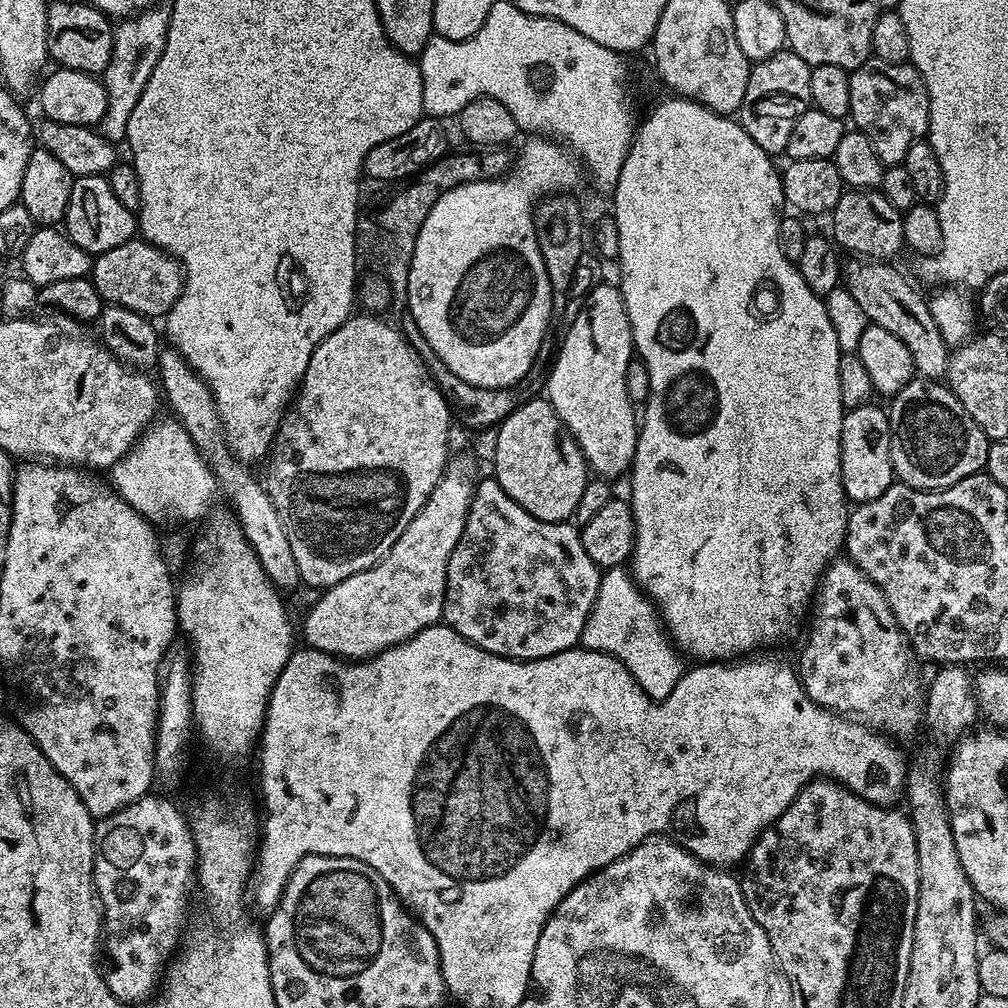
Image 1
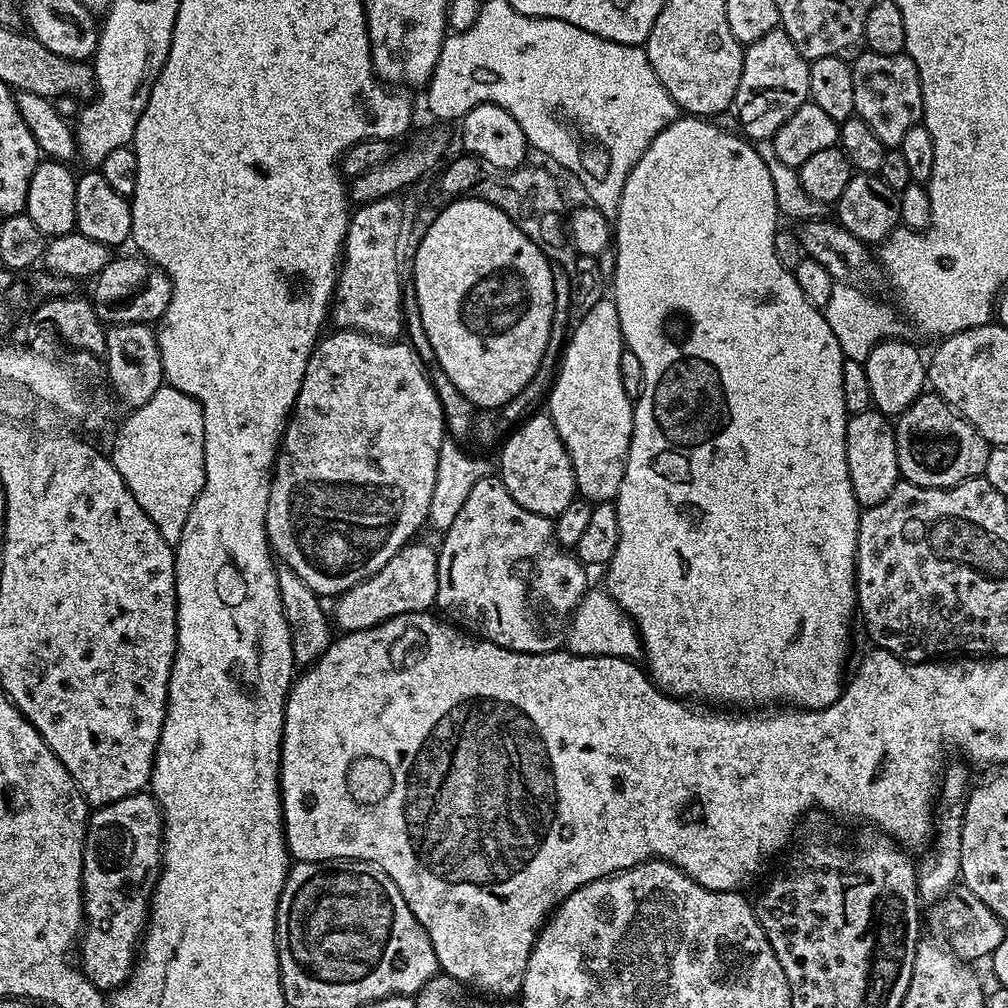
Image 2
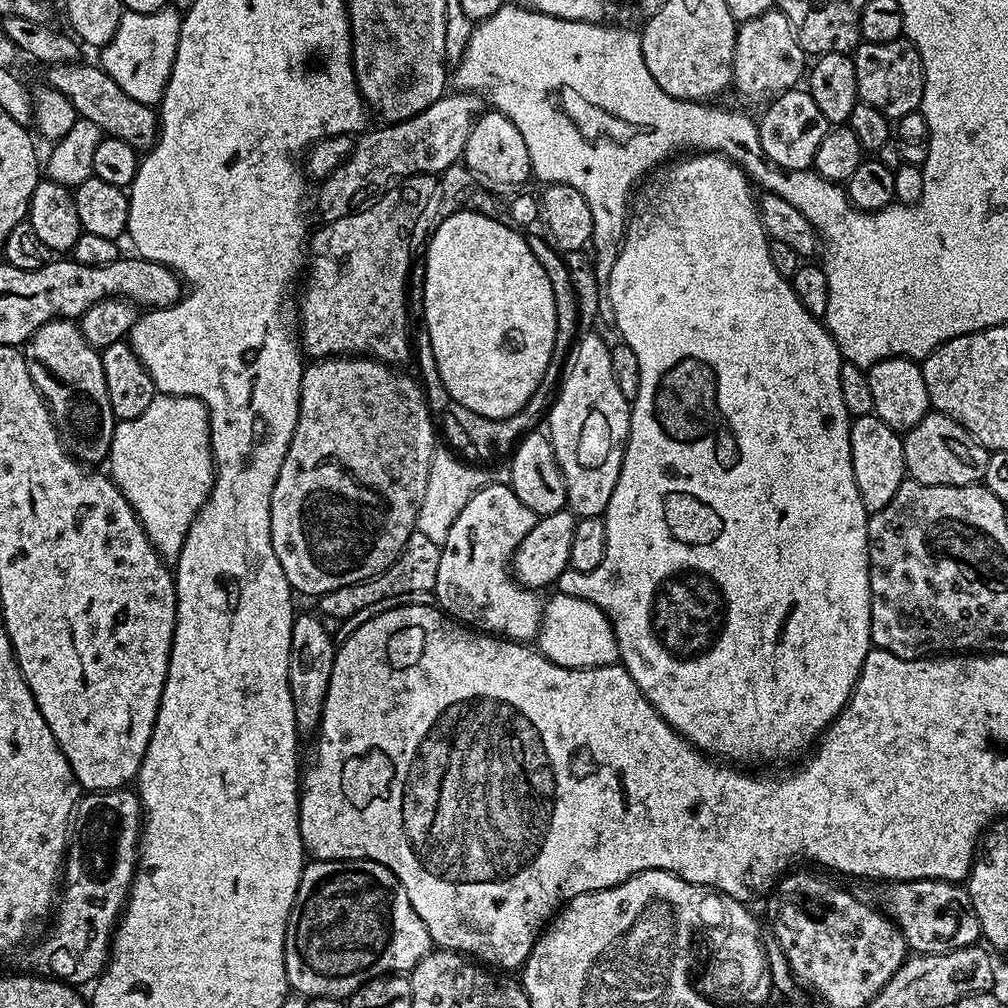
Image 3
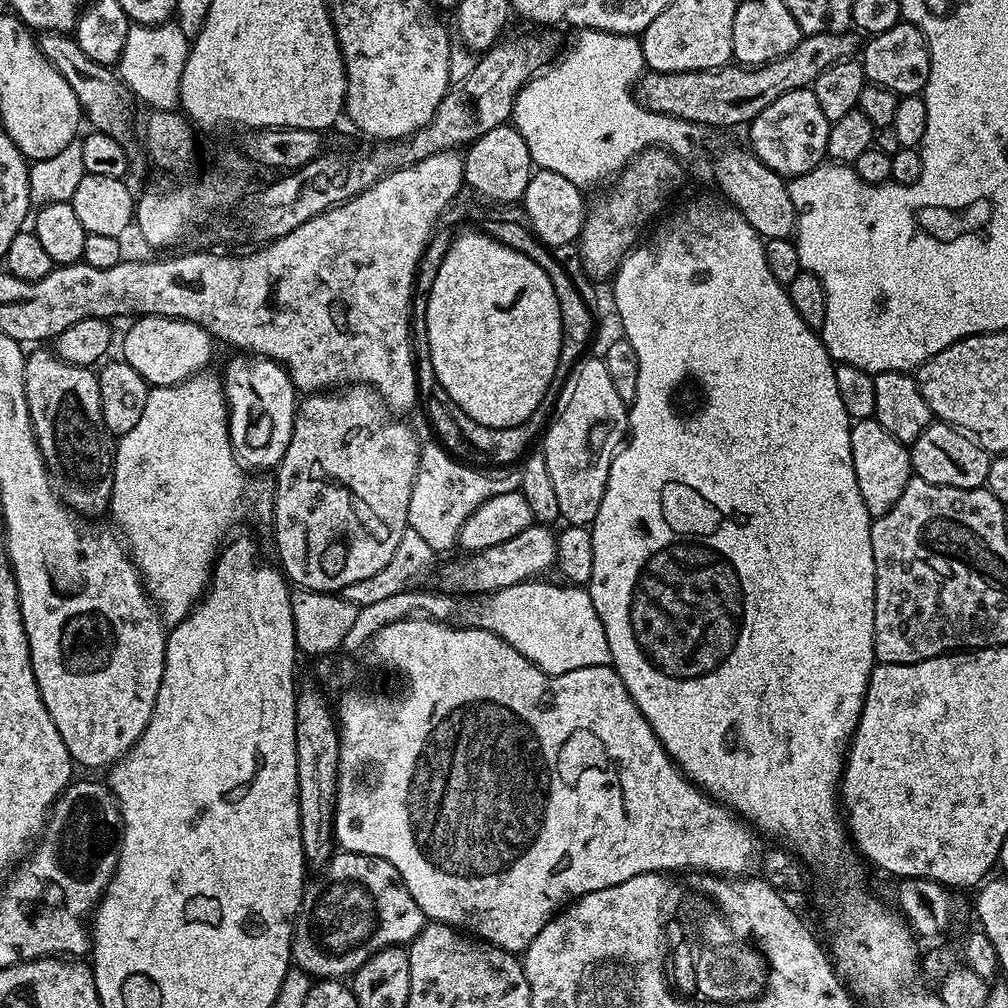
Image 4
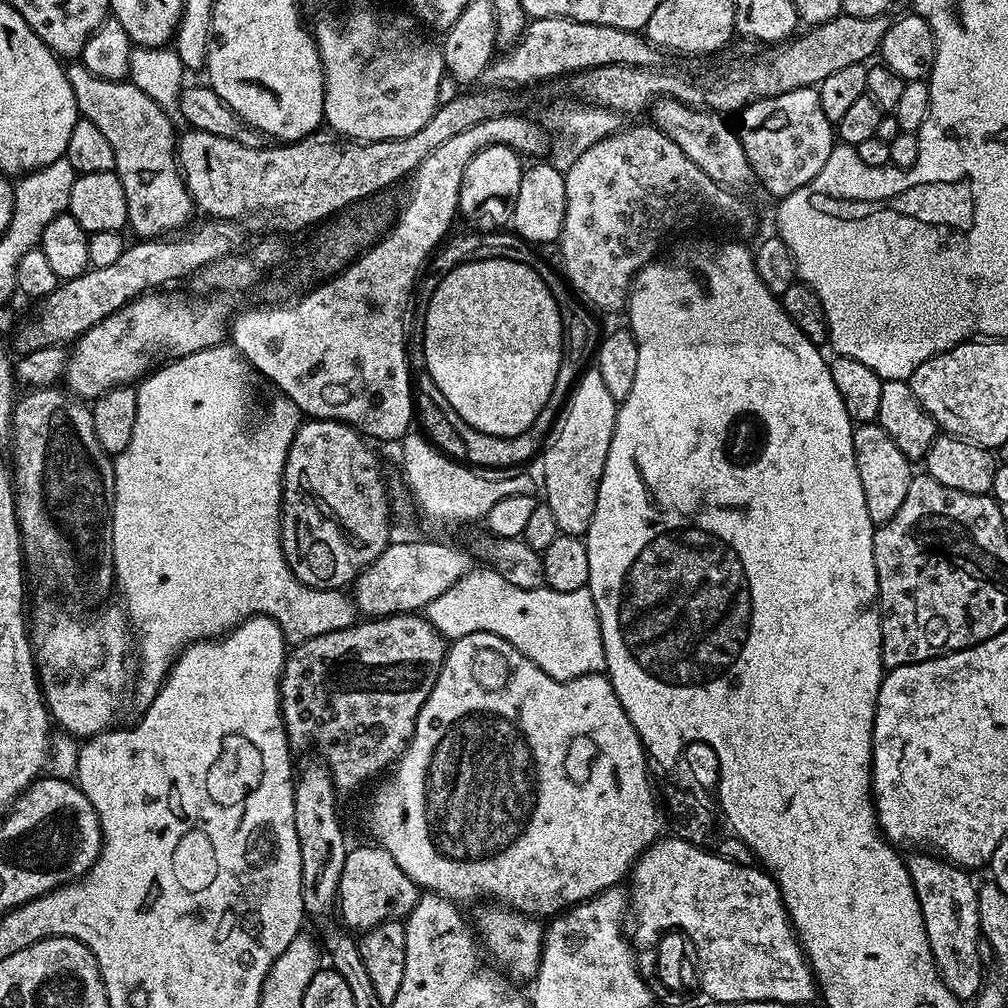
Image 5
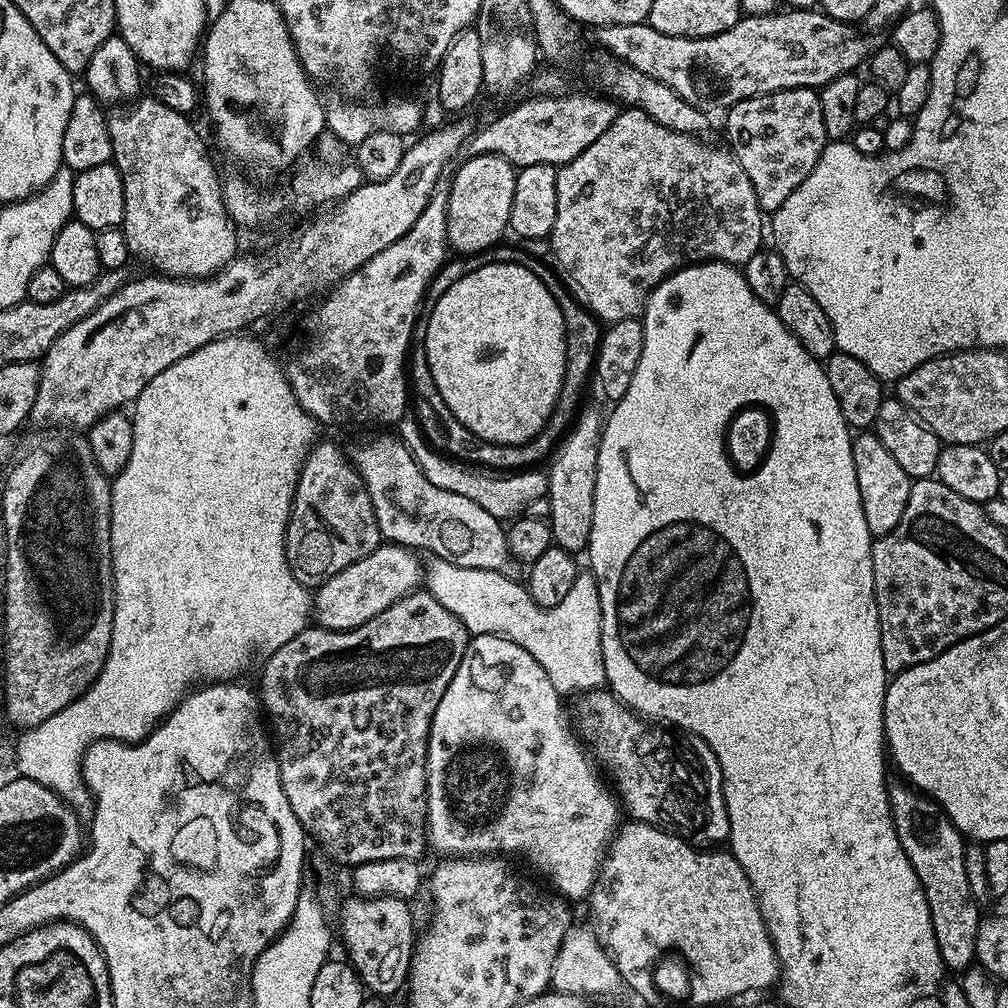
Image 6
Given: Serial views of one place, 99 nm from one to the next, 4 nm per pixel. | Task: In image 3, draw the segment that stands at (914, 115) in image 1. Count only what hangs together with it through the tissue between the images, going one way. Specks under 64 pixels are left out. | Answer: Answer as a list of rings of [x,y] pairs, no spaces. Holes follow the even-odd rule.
[[[911,40],[861,42],[854,49],[852,61],[858,74],[858,97],[863,103],[874,106],[892,122],[919,109],[924,93],[924,63]]]

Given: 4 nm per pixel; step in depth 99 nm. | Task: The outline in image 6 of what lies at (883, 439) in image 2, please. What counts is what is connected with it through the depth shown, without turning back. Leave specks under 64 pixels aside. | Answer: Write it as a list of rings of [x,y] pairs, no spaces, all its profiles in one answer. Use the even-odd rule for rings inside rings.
[[[864,430],[853,439],[852,453],[854,454],[854,470],[858,474],[858,490],[862,494],[862,514],[866,514],[866,526],[872,531],[873,537],[885,536],[902,522],[902,510],[906,510],[906,502],[910,498],[910,490],[913,486],[912,477],[898,466],[898,461],[890,455],[890,450],[882,446],[882,438],[876,436],[875,431]]]

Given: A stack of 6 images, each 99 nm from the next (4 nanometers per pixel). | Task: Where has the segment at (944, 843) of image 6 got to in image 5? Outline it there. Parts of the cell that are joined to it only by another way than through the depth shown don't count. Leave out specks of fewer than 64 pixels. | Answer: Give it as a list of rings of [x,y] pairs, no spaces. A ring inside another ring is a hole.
[[[912,854],[906,860],[908,873],[916,891],[916,897],[922,910],[922,918],[926,922],[926,934],[930,942],[930,950],[934,954],[936,969],[940,972],[942,982],[959,1000],[971,1001],[979,993],[986,980],[986,968],[980,965],[980,948],[982,937],[979,928],[977,881],[972,881],[967,871],[936,854]]]

